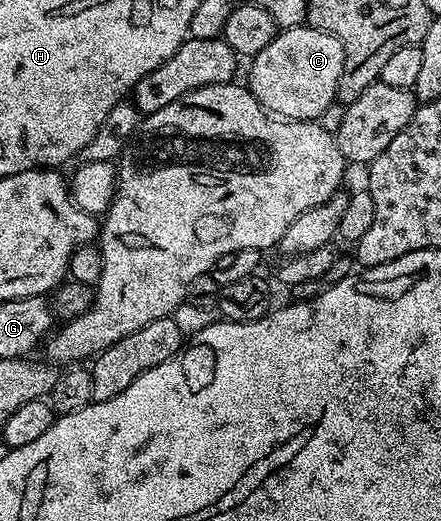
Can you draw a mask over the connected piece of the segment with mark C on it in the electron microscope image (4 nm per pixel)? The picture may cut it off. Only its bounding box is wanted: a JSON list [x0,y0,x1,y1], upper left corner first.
[245,26,343,122]

